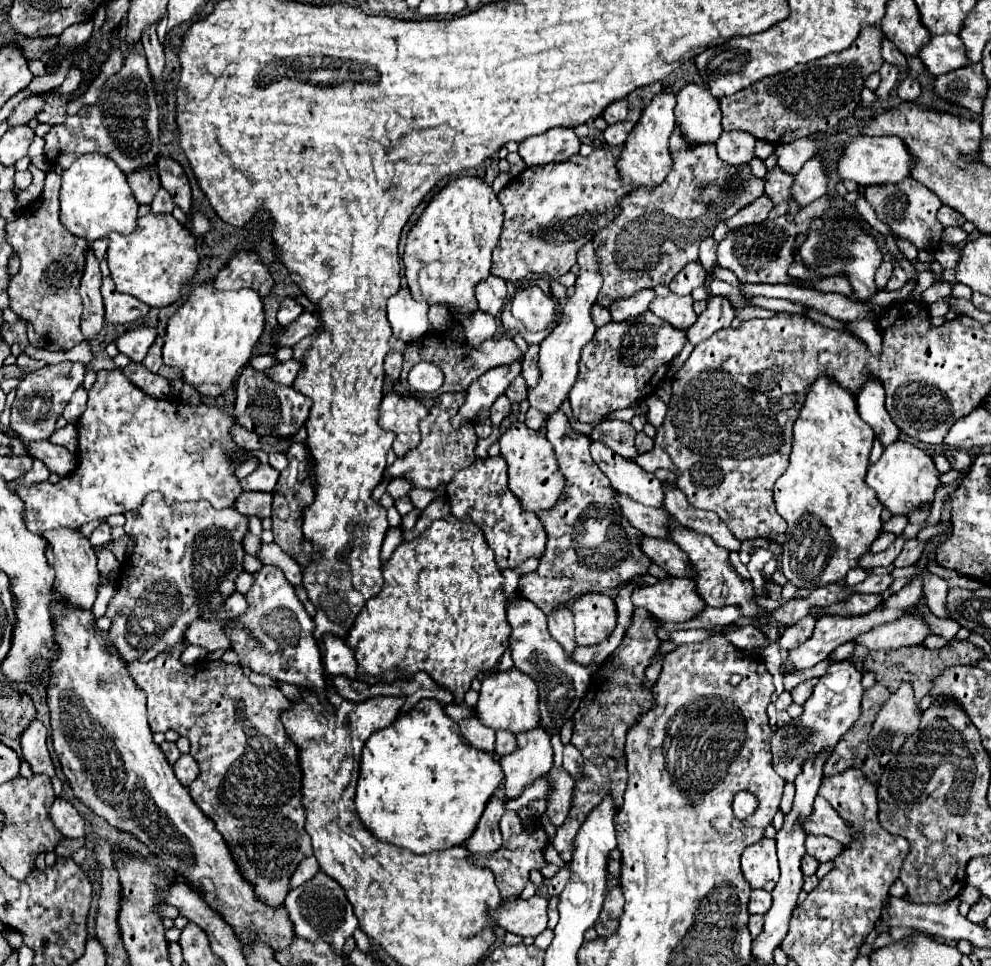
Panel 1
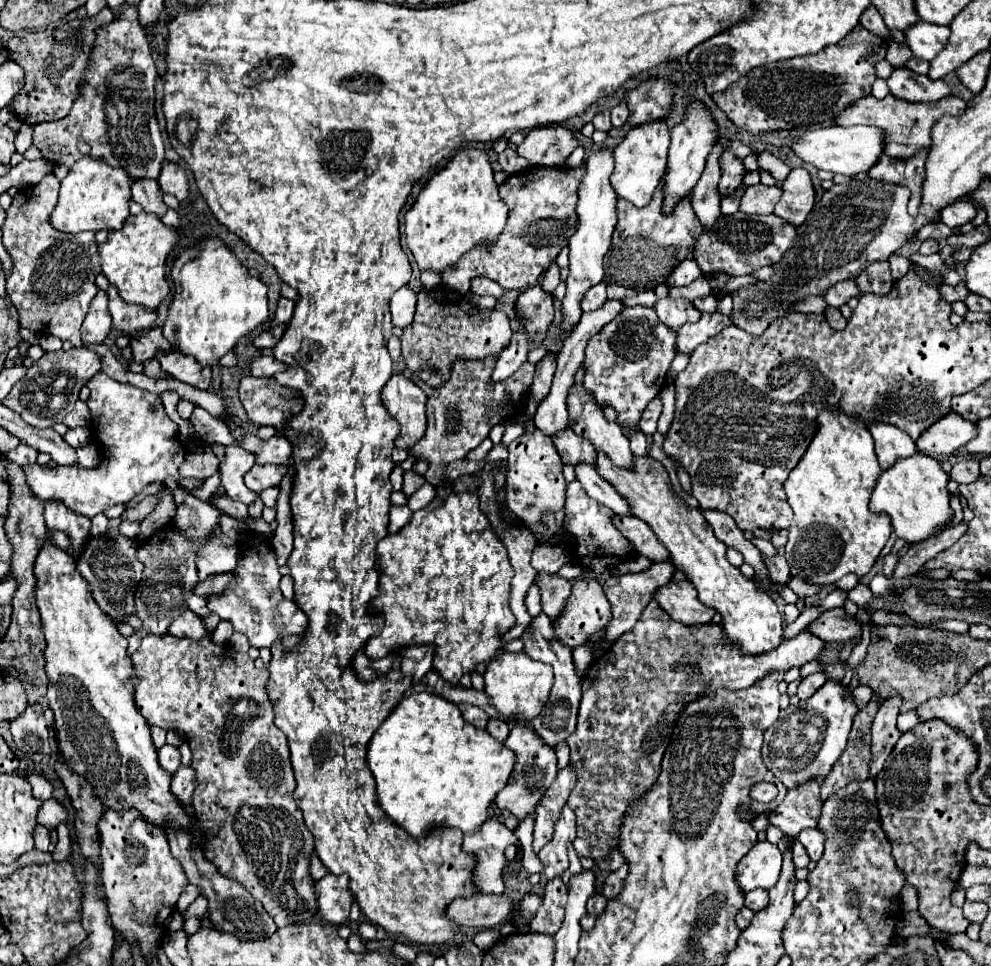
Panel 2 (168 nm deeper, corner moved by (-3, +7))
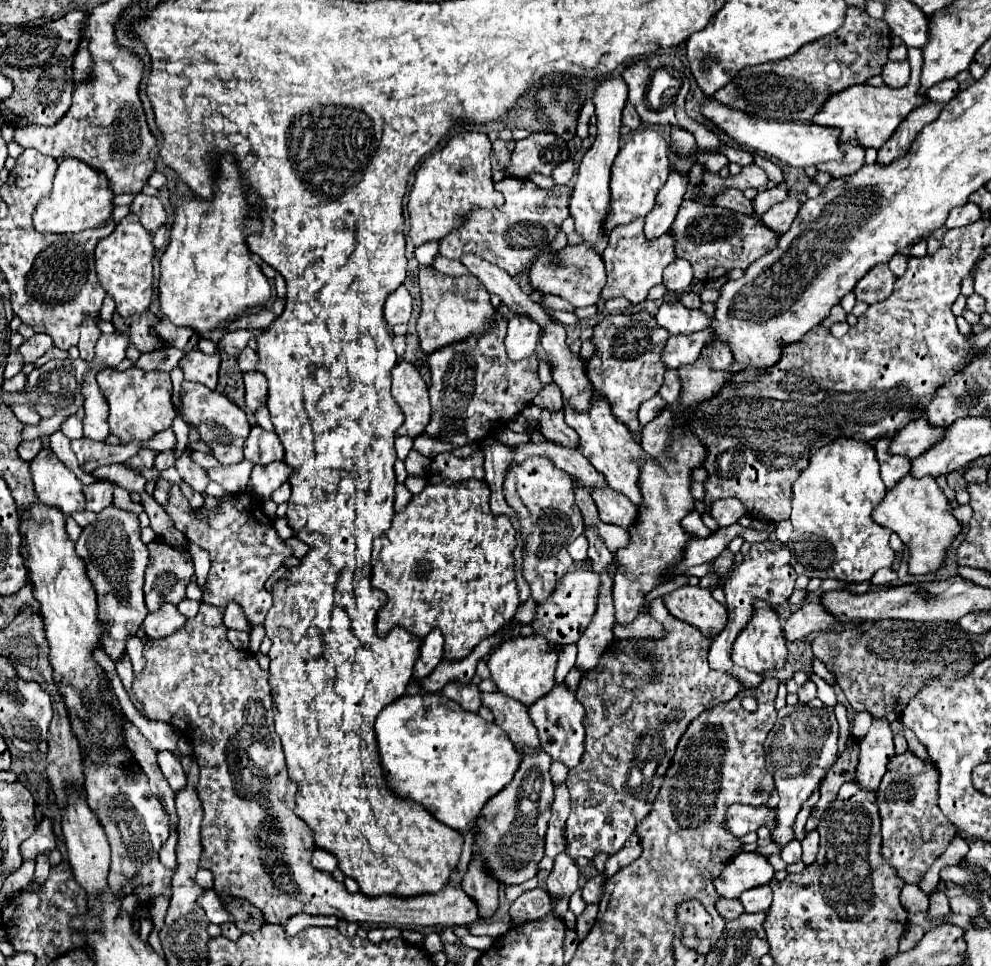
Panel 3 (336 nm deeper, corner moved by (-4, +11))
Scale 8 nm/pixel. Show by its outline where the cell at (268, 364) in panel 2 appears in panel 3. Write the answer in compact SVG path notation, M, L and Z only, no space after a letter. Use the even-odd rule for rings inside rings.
M244 347L242 353L238 355L238 367L242 371L252 371L256 367L256 361L258 361L258 357L256 357L254 349L250 349L250 347Z

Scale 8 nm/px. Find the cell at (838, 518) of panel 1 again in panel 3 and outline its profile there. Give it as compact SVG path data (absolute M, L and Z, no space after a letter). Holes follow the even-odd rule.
M838 439L838 443L830 443L830 447L822 447L810 459L810 467L802 471L802 475L794 483L794 497L792 497L792 515L790 521L794 525L794 533L790 535L786 547L792 553L790 565L798 575L808 575L808 577L834 577L840 581L850 581L850 583L862 583L870 581L874 573L882 567L890 567L894 561L894 551L890 549L890 531L884 527L878 527L878 523L872 521L872 509L884 499L886 487L878 475L878 461L876 453L870 445L862 441L852 441L852 439ZM814 543L828 545L828 549L816 549Z

